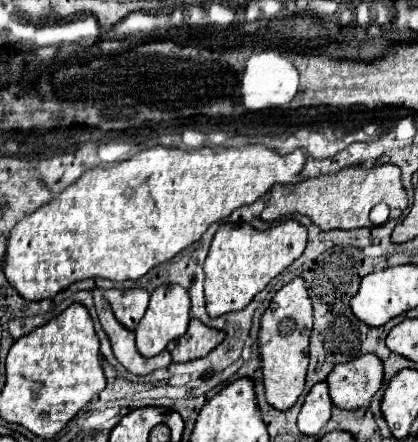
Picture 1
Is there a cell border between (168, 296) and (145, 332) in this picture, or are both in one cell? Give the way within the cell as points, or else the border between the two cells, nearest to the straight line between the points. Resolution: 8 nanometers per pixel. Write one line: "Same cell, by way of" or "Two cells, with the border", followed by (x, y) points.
Same cell, by way of (165, 312)

